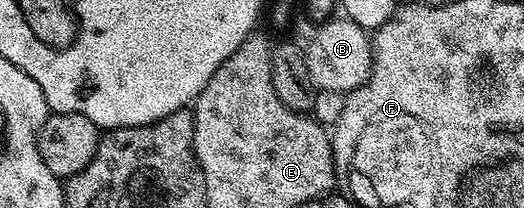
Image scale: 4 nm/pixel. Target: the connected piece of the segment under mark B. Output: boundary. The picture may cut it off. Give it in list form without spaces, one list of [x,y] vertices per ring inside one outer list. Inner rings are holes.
[[[336,16],[315,27],[316,35],[303,47],[306,72],[316,90],[347,95],[365,82],[372,71],[372,40],[367,29],[347,16]]]

